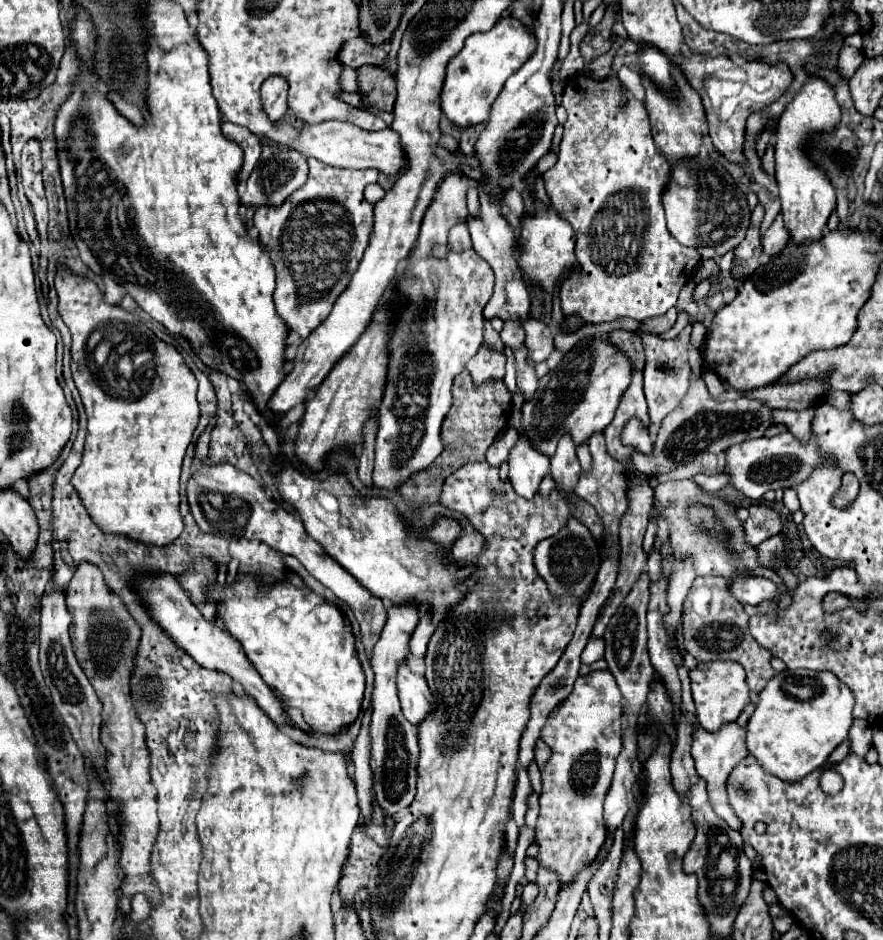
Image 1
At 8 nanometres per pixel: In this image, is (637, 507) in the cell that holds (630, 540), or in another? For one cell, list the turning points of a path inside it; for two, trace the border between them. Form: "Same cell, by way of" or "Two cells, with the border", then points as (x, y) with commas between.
Same cell, by way of (640, 519)

